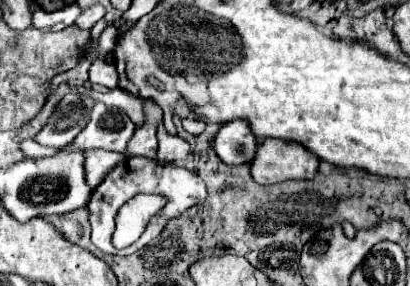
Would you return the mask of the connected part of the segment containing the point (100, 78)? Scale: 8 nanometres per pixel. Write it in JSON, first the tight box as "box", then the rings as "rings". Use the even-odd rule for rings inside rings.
{"box":[88,57,118,89],"rings":[[[98,57],[98,59],[92,61],[88,75],[90,75],[92,85],[104,85],[104,87],[110,87],[110,89],[118,87],[116,67],[112,63],[108,63],[104,57]]]}

